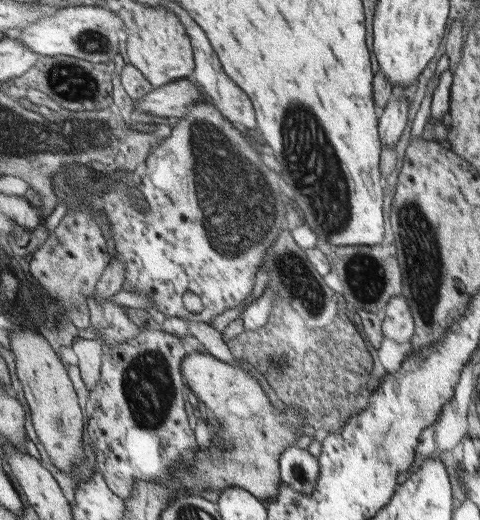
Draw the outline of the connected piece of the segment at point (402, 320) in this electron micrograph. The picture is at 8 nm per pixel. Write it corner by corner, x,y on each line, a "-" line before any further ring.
401,294
390,297
385,306
379,333
383,338
392,339
397,343
405,343
412,339
415,325
412,310
408,301

